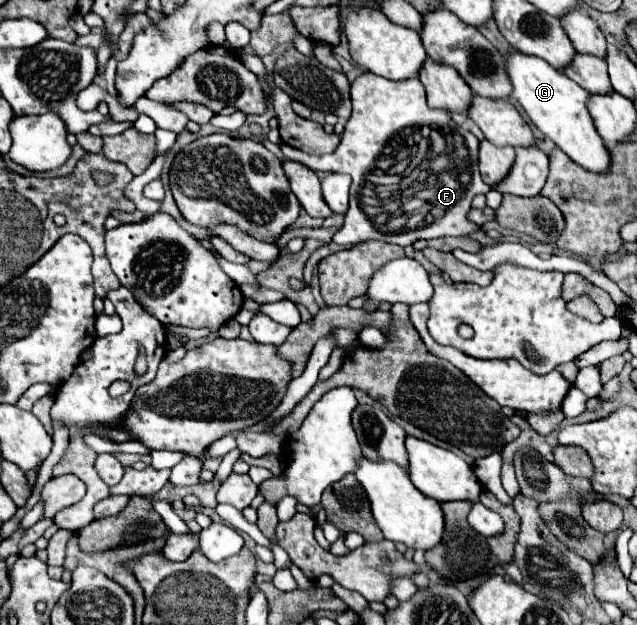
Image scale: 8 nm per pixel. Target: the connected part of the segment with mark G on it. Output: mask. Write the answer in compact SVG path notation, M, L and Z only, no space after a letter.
M514 52L508 58L508 76L514 86L512 96L522 104L528 118L546 138L550 138L560 150L564 150L576 164L594 174L604 174L610 168L610 150L598 134L594 118L588 110L588 102L592 96L590 92L580 88L566 74L554 70L548 62L520 52Z

